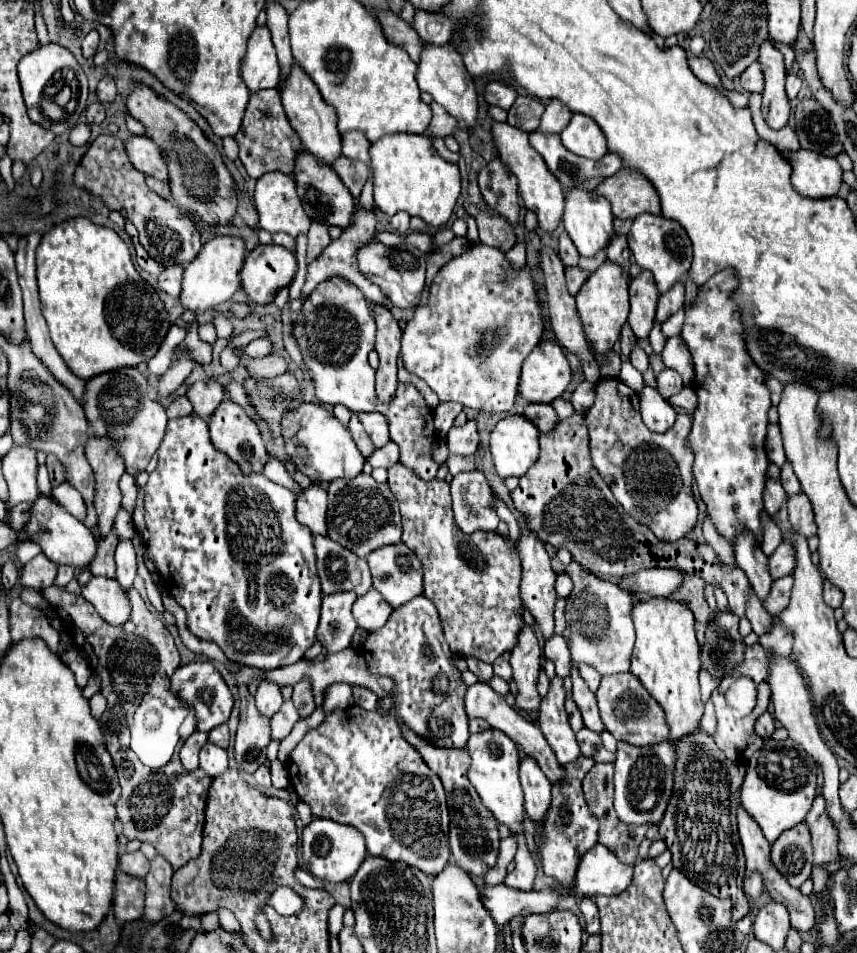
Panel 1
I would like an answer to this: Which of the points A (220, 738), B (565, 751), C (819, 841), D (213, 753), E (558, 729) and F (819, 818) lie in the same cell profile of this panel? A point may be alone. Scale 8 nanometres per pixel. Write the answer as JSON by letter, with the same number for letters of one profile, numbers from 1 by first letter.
{"A":1,"B":2,"C":3,"D":4,"E":2,"F":3}

